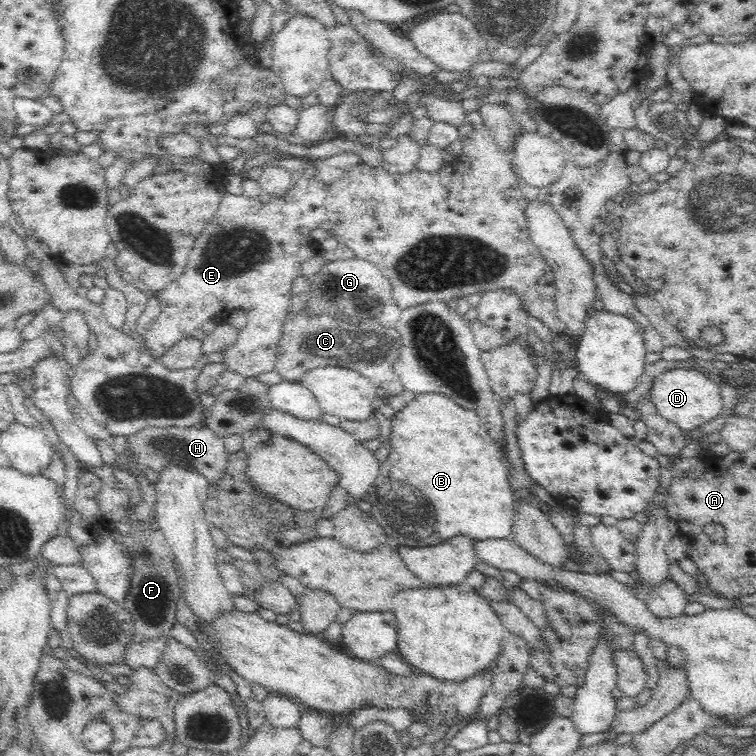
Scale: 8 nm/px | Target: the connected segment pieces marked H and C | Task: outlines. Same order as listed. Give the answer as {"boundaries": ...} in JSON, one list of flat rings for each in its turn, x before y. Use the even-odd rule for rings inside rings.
{"boundaries":[[[200,425,170,428,148,427,131,435,129,442,130,449,136,454,140,470,145,465,145,468,151,468,160,473,169,462,174,462,176,465,186,467,186,469,200,472,206,477,210,486,219,482,226,472,228,452,224,446,223,438]],[[302,308,295,315,287,315,277,350,275,370,286,381,302,382,303,374,313,368,336,365,368,377,381,394,401,395,404,390,392,371,392,364,400,352,400,333,395,328,377,326,375,320,350,320,347,323,326,313,312,319]]]}

